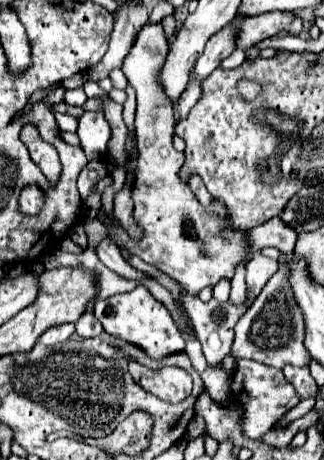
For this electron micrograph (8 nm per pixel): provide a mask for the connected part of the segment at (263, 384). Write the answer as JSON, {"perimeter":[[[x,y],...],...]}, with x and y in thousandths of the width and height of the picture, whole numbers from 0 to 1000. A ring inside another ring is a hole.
{"perimeter":[[[744,778],[731,787],[719,830],[713,830],[713,852],[738,857],[738,870],[744,870],[750,887],[756,887],[744,926],[750,926],[750,939],[756,939],[762,952],[806,952],[812,943],[824,943],[929,870],[923,861],[910,870],[910,843],[873,817],[867,804],[799,791],[787,783],[756,783],[756,778]]]}

